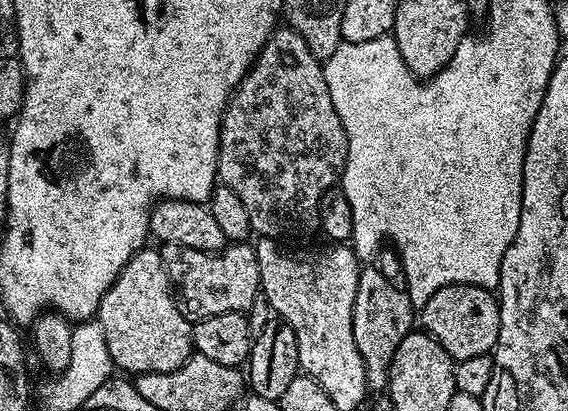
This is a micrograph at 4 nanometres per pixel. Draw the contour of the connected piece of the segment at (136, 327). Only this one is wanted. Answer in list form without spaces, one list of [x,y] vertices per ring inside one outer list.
[[[152,247],[140,249],[123,267],[123,271],[101,301],[99,322],[106,336],[107,349],[118,370],[129,375],[143,373],[174,373],[194,352],[193,325],[181,312],[175,293],[169,290],[169,277],[165,274],[165,261]]]

